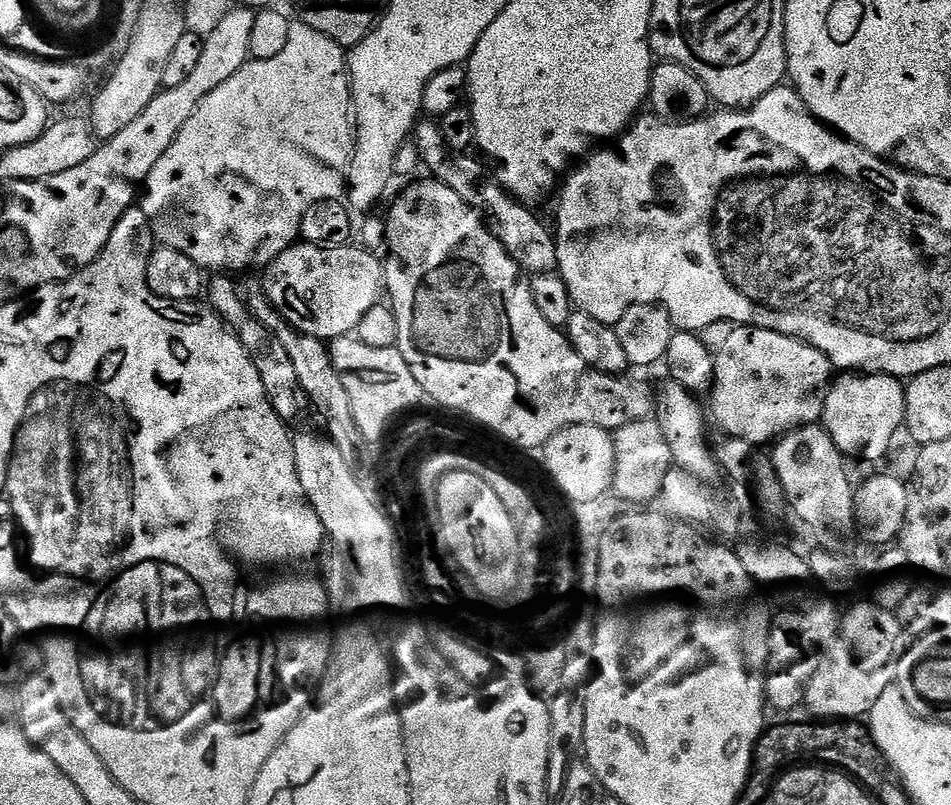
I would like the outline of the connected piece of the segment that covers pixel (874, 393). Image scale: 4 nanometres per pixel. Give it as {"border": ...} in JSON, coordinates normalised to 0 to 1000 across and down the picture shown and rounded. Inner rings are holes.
{"border":[[[883,465],[869,489],[864,528],[889,568],[925,571],[938,557],[942,535],[952,530],[952,478],[943,468],[928,465]]]}

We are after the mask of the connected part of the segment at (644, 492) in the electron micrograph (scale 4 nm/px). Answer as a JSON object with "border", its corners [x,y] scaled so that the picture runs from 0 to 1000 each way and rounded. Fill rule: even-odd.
{"border":[[[682,519],[662,524],[658,529],[647,533],[648,578],[646,579],[646,599],[644,606],[660,629],[681,629],[693,622],[696,601],[700,599],[700,589],[707,585],[707,565],[700,549],[700,539],[696,539],[693,522]]]}

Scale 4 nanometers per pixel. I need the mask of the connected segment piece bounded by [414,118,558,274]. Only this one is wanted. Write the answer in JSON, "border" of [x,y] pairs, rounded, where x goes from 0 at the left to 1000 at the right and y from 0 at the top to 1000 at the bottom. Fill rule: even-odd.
{"border":[[[446,147],[438,153],[435,160],[435,175],[446,204],[451,209],[453,217],[464,229],[473,231],[490,256],[494,256],[511,275],[513,284],[528,301],[532,316],[540,320],[540,325],[555,340],[565,338],[584,338],[587,325],[585,294],[581,284],[576,283],[563,268],[556,255],[546,250],[537,239],[533,239],[516,212],[509,214],[510,205],[496,191],[476,191],[467,181],[465,161],[462,153]]]}

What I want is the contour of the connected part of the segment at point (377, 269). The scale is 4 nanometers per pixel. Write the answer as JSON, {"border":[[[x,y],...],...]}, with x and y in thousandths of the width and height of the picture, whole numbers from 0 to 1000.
{"border":[[[306,303],[275,338],[280,370],[318,415],[348,425],[375,411],[382,391],[405,366],[404,328],[383,308]]]}

